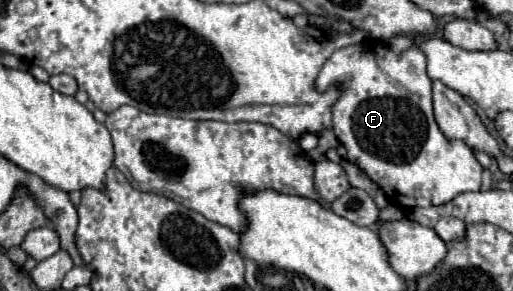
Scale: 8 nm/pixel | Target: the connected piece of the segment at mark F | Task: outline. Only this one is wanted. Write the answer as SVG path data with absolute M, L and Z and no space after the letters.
M365 40L359 44L351 44L339 48L331 54L331 58L323 64L315 88L317 92L325 92L329 84L341 82L345 92L331 106L333 112L333 132L339 142L347 148L347 160L357 164L377 186L387 194L391 204L403 208L415 206L431 206L445 204L455 198L459 192L479 190L481 188L481 164L475 154L463 140L449 140L439 130L433 118L431 106L431 80L425 72L425 56L417 48L405 50L401 54L391 52L387 46L377 44L373 40Z

